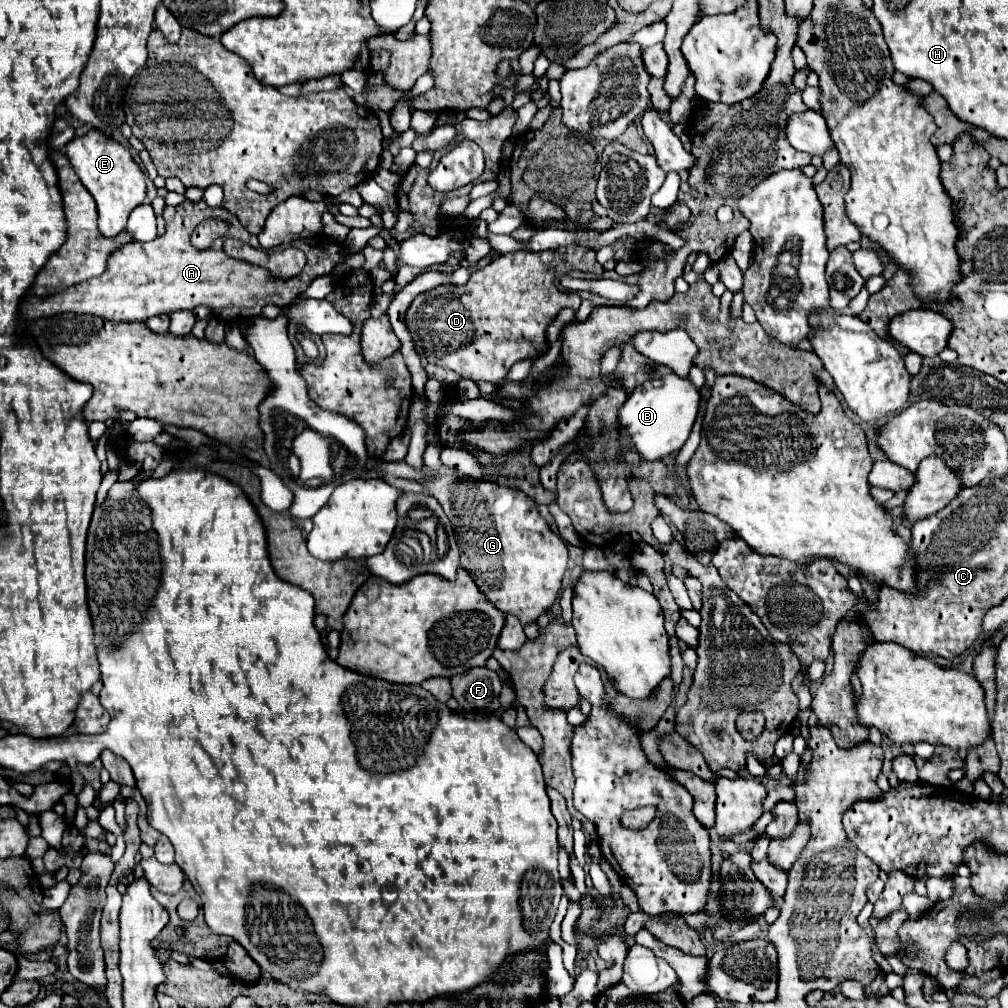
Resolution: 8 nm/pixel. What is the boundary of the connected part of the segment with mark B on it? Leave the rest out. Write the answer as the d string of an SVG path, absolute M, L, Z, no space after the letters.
M667 374L659 380L647 380L635 392L629 394L627 402L619 408L619 444L623 450L635 448L639 458L655 462L677 452L693 428L699 404L699 390L681 376Z

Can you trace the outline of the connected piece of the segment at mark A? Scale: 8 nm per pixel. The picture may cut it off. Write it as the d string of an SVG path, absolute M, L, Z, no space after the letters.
M201 200L197 204L185 202L181 206L165 206L162 216L165 218L163 236L145 244L125 244L109 256L107 268L101 276L75 284L65 292L45 298L31 294L25 296L19 304L19 316L25 320L37 320L73 312L101 316L111 322L147 322L151 316L171 314L177 310L193 310L195 306L203 304L215 314L215 318L237 322L241 318L257 316L261 302L273 302L267 300L267 282L271 282L271 274L265 268L229 258L221 248L223 240L213 242L213 246L207 250L195 250L189 242L197 222L211 216L231 218L229 212L225 212L221 206L209 208Z

